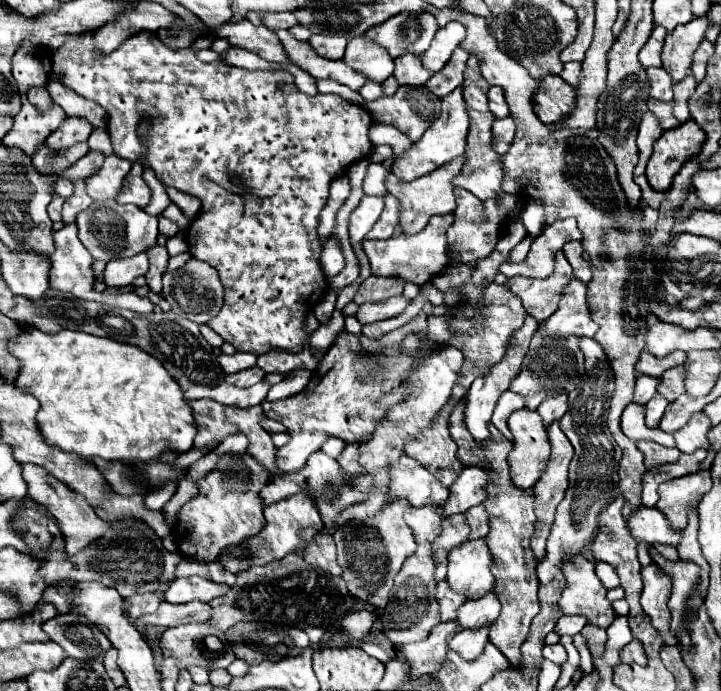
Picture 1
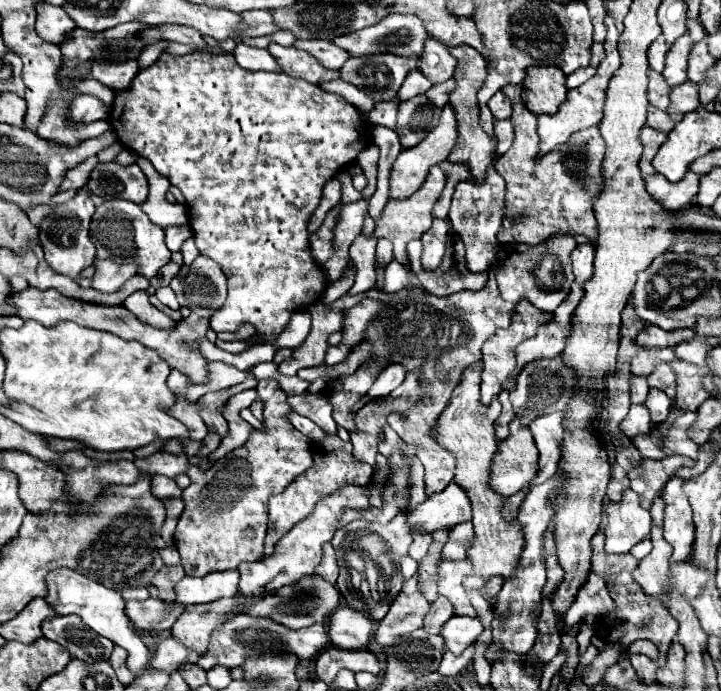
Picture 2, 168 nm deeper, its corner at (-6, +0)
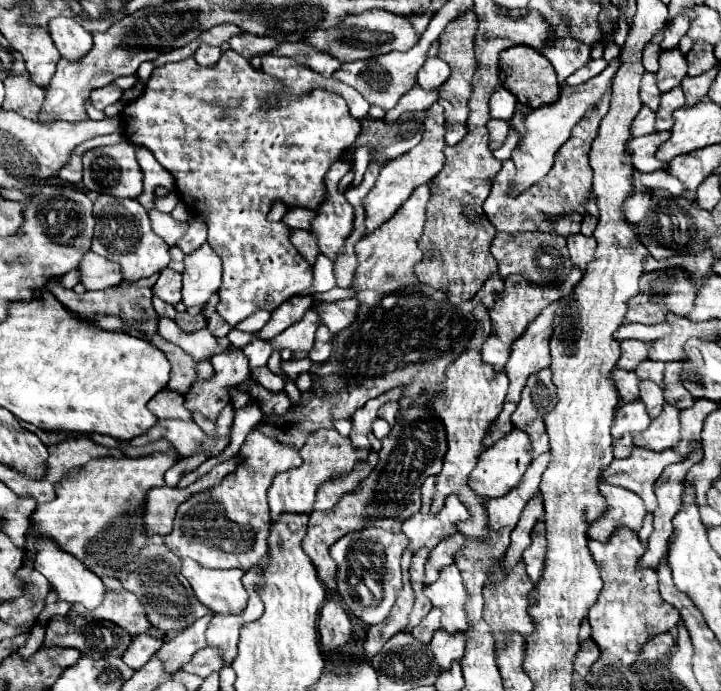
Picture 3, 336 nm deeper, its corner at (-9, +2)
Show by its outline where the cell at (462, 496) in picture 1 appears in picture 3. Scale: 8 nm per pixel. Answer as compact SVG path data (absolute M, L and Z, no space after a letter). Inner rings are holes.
M447 496L447 502L439 512L417 512L415 516L407 518L401 526L401 532L409 538L409 550L415 552L423 546L429 550L435 548L443 538L457 532L457 524L469 520L469 510L461 504L457 496Z

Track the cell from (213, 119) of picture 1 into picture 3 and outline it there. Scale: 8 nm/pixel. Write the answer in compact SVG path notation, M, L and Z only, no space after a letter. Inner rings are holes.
M227 50L227 52L221 54L221 58L219 58L219 62L215 66L201 66L193 58L185 58L181 62L171 62L171 64L163 64L163 66L155 68L151 78L149 78L149 82L145 84L143 94L123 108L121 122L123 122L125 138L131 144L135 144L135 146L149 148L153 152L153 156L157 158L157 162L173 174L179 198L187 206L191 216L199 216L199 218L205 220L205 226L207 226L207 232L209 232L207 234L207 242L217 252L217 256L223 260L223 284L221 284L221 290L219 290L217 314L229 326L235 326L237 322L241 322L243 318L251 316L257 310L273 312L285 300L289 300L291 296L297 296L299 292L311 288L311 284L313 284L313 268L307 264L307 260L291 244L291 228L285 222L269 222L267 214L271 212L275 200L281 200L287 208L319 208L319 204L325 200L325 182L323 182L323 178L325 178L327 170L331 168L331 164L335 160L339 160L349 150L349 146L355 144L355 140L359 136L359 130L361 130L361 122L351 116L343 96L327 92L327 90L311 90L311 92L307 92L303 96L293 96L293 94L289 94L285 90L285 86L277 78L273 78L273 76L253 68L249 64L249 60L245 60L241 54L237 54L233 50ZM269 94L279 94L281 96L279 102L273 104L273 106L267 104L265 96L269 96Z

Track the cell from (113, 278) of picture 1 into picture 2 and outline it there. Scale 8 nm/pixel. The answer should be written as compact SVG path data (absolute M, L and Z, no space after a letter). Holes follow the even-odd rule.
M94 260L94 276L92 276L92 288L100 292L112 292L118 290L128 278L136 274L136 266L128 264L116 264L110 260Z

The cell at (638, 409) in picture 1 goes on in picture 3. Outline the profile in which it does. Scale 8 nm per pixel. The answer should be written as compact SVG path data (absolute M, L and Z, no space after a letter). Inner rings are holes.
M641 400L629 402L619 408L611 428L611 436L619 438L625 432L643 432L649 428L649 424L651 424L651 418L647 414L645 404Z

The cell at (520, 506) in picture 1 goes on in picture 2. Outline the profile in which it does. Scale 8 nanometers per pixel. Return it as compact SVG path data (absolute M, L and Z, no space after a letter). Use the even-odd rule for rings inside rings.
M482 360L470 364L454 388L448 406L438 416L436 426L432 428L434 440L456 456L456 474L454 482L468 494L472 504L472 524L474 524L474 542L468 548L468 558L474 566L474 574L464 580L468 590L482 590L492 576L502 576L504 580L512 576L518 566L520 552L524 548L524 536L518 522L504 522L500 518L500 506L504 496L498 496L488 488L488 466L498 450L498 438L494 434L494 420L500 414L500 402L494 398L490 404L480 402L480 370Z

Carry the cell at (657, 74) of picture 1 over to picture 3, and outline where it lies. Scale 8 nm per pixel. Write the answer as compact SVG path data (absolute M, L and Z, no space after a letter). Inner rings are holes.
M645 72L643 82L641 82L641 102L643 102L645 106L649 106L653 112L657 112L659 100L661 100L661 92L659 92L659 88L657 88L655 74Z

